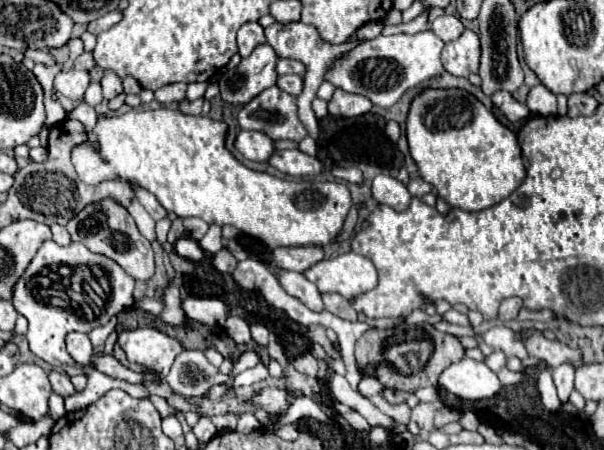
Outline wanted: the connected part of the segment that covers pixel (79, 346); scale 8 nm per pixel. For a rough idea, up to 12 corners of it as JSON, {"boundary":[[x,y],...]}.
{"boundary":[[69,333],[67,351],[77,365],[89,365],[95,353],[87,333]]}

